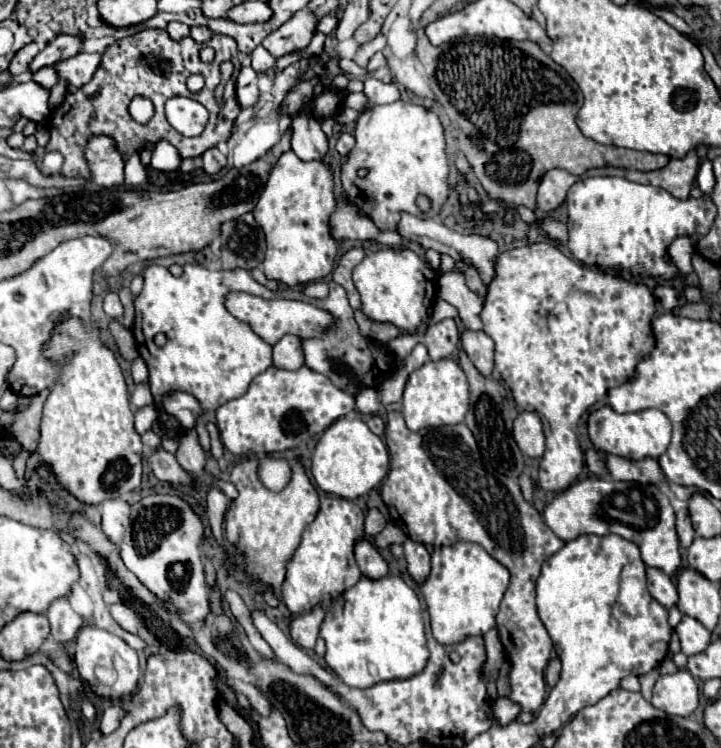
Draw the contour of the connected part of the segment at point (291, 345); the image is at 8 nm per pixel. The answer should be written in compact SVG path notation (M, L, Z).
M283 336L273 346L273 366L281 370L299 370L305 364L305 354L299 336Z

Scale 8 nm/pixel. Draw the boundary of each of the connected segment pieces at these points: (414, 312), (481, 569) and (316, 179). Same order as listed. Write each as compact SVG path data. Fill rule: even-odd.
M385 248L367 254L363 262L353 268L353 282L361 294L361 310L371 320L391 322L407 332L415 332L421 326L433 304L435 274L425 260L407 248Z
M457 542L439 546L431 554L431 572L419 586L429 616L433 638L439 644L459 644L469 636L483 636L495 628L499 604L509 586L509 570L491 558L479 544Z
M293 150L285 152L271 170L267 186L253 210L267 240L267 254L263 260L265 276L287 286L297 286L317 282L331 274L337 242L333 240L329 218L335 210L337 202L331 166L323 160L303 162Z

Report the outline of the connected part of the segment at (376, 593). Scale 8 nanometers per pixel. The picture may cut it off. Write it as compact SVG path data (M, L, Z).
M399 576L381 580L361 578L357 586L335 600L321 624L327 642L325 662L349 688L371 688L379 682L407 680L419 674L429 658L421 604L413 588Z

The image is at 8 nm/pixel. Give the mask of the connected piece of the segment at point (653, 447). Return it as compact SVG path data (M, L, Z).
M611 406L593 410L589 416L589 438L593 446L603 454L613 454L629 460L659 458L667 452L671 442L671 424L661 410L641 410L633 414L617 414Z

